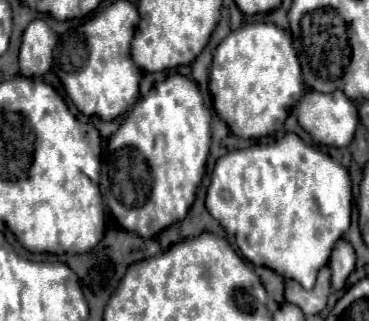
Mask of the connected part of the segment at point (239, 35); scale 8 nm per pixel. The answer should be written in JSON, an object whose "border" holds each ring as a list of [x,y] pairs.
{"border":[[[250,22],[232,30],[216,48],[210,68],[214,110],[242,138],[262,138],[282,128],[302,96],[302,71],[291,35],[272,22]]]}

